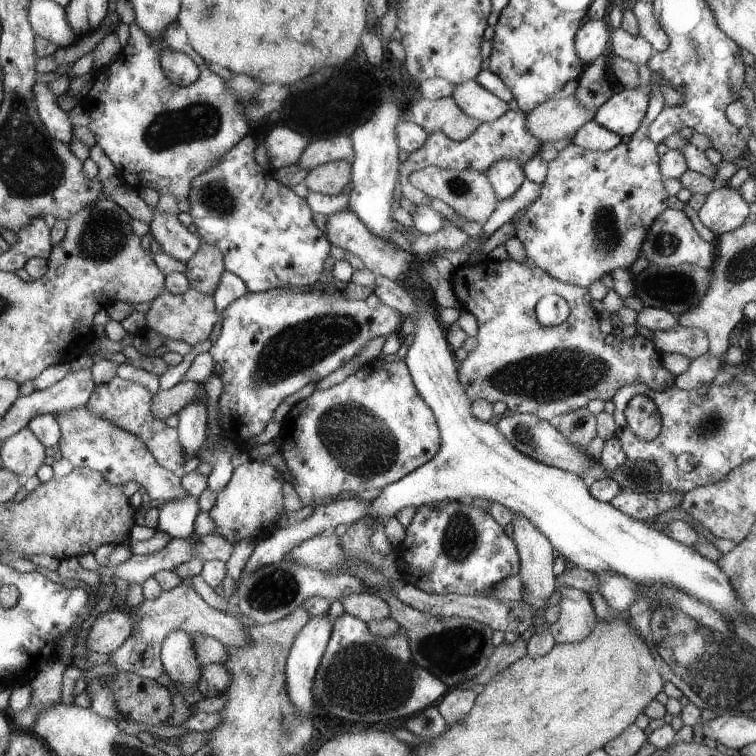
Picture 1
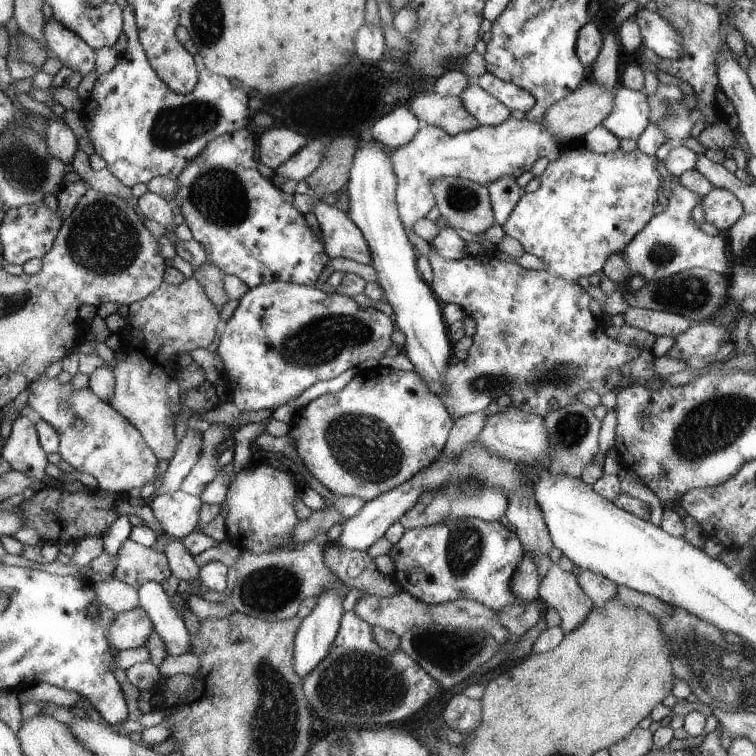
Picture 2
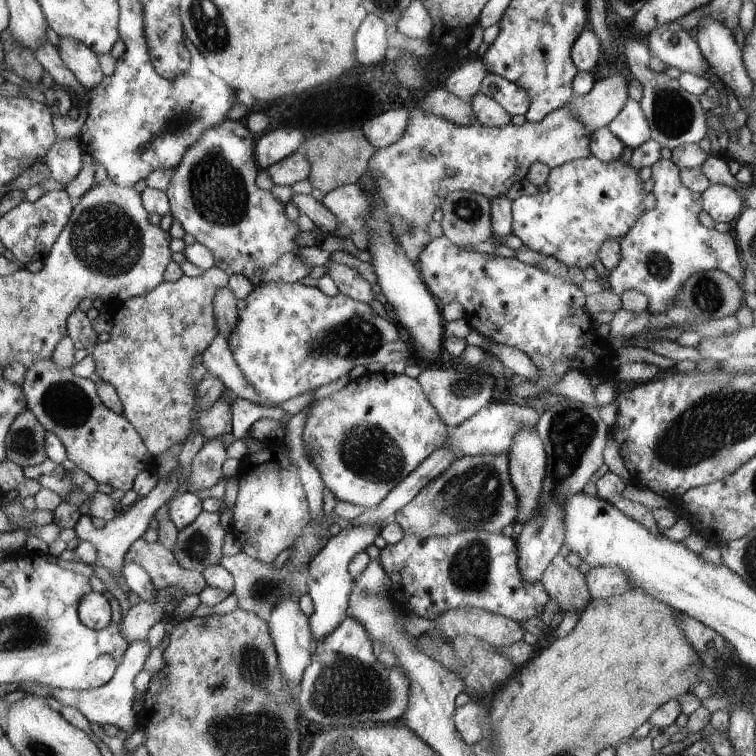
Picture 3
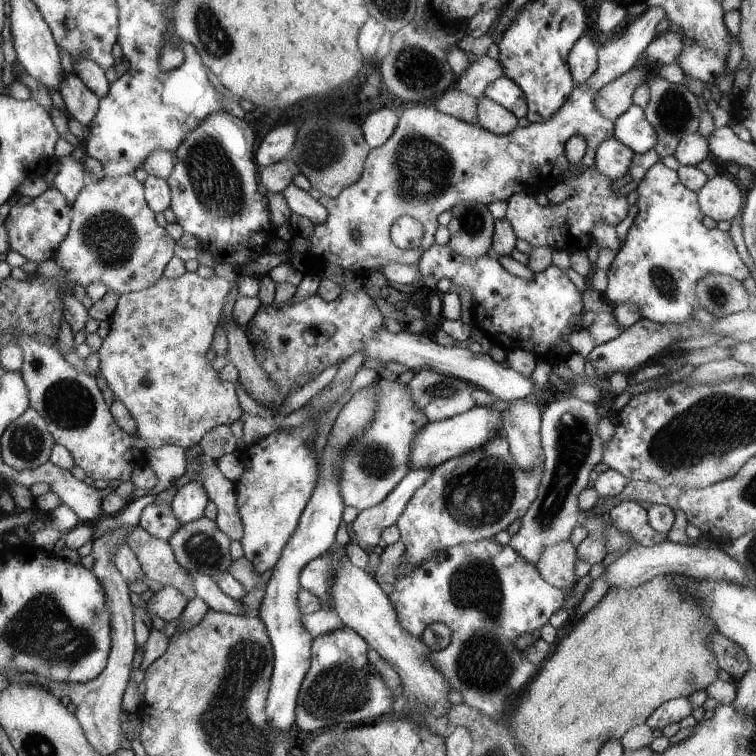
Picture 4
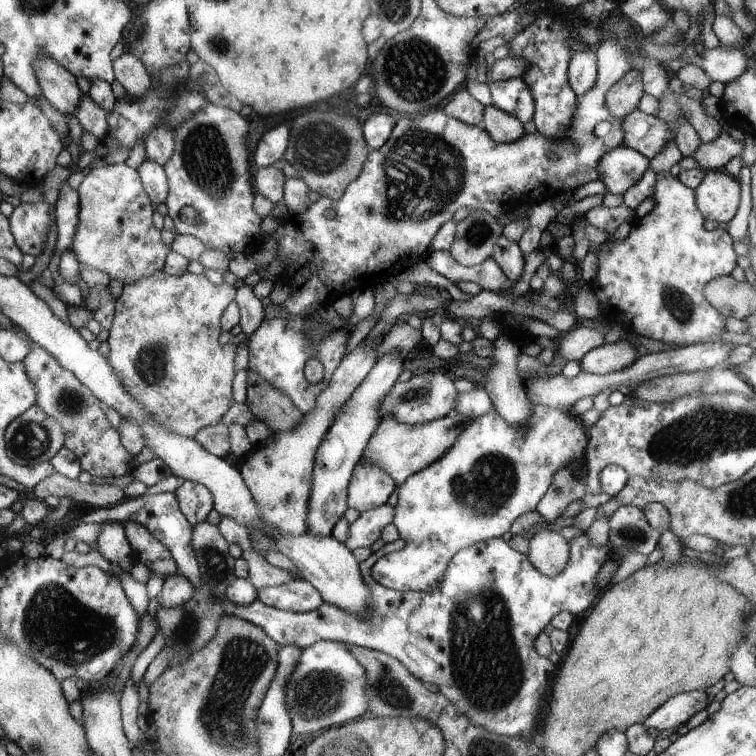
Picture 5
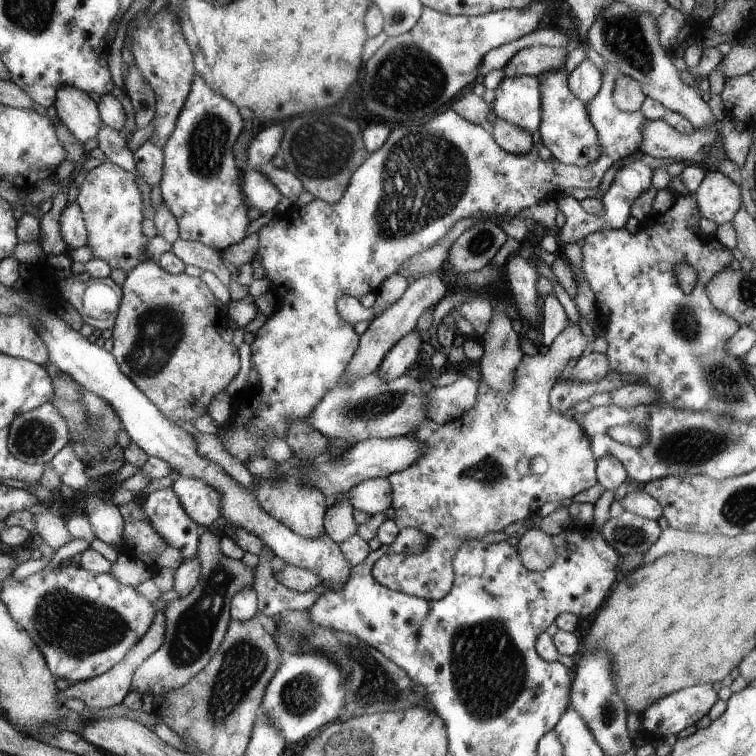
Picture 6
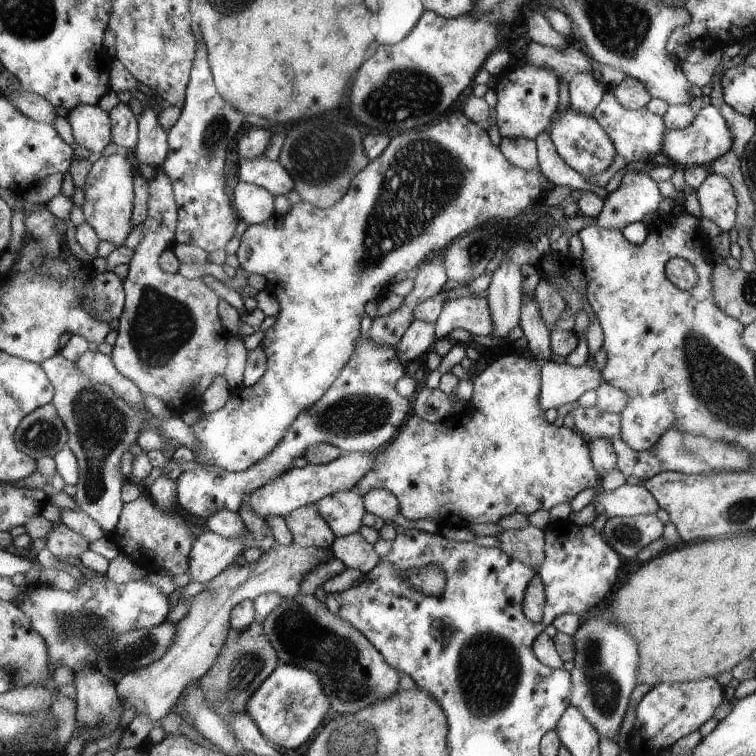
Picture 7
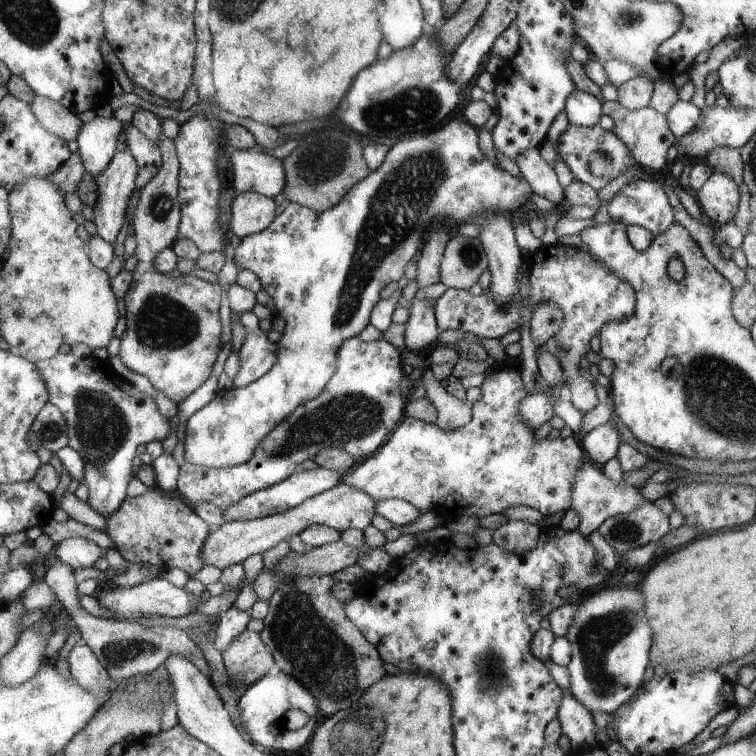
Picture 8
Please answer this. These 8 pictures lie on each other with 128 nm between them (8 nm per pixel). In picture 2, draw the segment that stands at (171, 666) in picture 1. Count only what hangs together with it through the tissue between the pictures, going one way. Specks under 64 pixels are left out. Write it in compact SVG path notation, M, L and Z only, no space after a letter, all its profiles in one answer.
M156 581L138 583L139 606L150 617L153 630L162 639L168 656L190 654L192 636L184 624L184 619L172 606L161 583Z

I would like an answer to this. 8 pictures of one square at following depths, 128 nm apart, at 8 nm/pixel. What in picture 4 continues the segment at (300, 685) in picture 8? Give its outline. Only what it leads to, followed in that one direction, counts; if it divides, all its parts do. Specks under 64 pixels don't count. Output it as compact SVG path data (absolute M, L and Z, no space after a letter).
M343 625L340 630L313 639L311 665L302 680L296 707L295 722L298 728L314 732L327 729L336 722L363 725L390 715L394 702L396 698L392 696L392 688L371 666L370 647L363 635Z

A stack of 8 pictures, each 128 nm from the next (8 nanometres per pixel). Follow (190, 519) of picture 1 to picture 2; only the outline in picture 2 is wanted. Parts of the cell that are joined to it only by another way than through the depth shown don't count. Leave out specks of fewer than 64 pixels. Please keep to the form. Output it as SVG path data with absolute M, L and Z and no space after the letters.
M178 490L153 496L149 501L165 534L180 540L197 530L203 504L199 496Z

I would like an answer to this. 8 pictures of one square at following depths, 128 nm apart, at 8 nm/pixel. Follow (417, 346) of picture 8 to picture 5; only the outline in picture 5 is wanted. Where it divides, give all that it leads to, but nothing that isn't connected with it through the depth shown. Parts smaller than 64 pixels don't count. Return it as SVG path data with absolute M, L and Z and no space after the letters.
M392 350L376 361L367 377L356 387L348 398L342 412L338 414L327 436L318 448L315 458L315 470L312 474L311 500L308 502L308 536L316 538L332 537L332 530L343 517L347 505L347 488L358 460L362 458L366 445L380 424L380 402L393 389L402 373L405 358L398 350Z

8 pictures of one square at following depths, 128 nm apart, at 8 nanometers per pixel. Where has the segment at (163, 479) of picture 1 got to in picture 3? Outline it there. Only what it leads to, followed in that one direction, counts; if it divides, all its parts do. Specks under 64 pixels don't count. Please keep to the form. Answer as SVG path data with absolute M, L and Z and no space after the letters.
M51 358L48 360L36 360L27 370L22 383L24 398L27 398L27 407L30 412L42 423L45 431L54 433L64 445L68 460L72 461L76 468L80 468L94 478L98 484L106 484L128 492L133 488L134 480L140 472L151 470L155 466L155 457L147 449L142 441L139 431L123 414L116 414L106 406L99 398L95 382L76 376L70 368L60 368Z

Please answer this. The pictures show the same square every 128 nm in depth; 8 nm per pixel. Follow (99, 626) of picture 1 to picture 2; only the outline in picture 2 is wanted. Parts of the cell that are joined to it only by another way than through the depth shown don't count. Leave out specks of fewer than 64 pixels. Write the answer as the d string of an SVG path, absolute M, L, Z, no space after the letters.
M138 606L134 610L118 614L108 628L108 642L119 651L145 646L153 631L153 624L146 611Z

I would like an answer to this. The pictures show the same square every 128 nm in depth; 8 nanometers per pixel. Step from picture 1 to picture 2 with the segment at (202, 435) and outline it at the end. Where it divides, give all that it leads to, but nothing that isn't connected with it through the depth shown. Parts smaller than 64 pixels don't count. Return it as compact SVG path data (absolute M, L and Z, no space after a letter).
M188 426L186 435L180 441L176 456L172 458L164 473L161 494L180 490L180 484L194 463L198 462L200 452L202 452L202 434L198 434L194 428Z

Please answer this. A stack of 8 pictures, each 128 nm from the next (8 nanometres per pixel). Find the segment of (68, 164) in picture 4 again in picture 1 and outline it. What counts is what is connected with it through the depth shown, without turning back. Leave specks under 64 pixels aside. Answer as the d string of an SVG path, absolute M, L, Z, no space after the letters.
M36 82L34 86L35 101L39 106L39 116L47 127L48 134L64 144L70 144L74 126L70 123L67 112L58 105L58 98L52 94L46 82Z

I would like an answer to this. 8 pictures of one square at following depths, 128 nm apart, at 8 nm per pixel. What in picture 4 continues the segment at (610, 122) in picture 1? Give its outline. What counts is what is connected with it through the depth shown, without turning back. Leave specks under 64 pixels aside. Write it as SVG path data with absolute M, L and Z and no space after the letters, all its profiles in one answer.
M636 104L615 120L614 136L635 154L644 154L654 149L658 135L648 122L644 110Z

